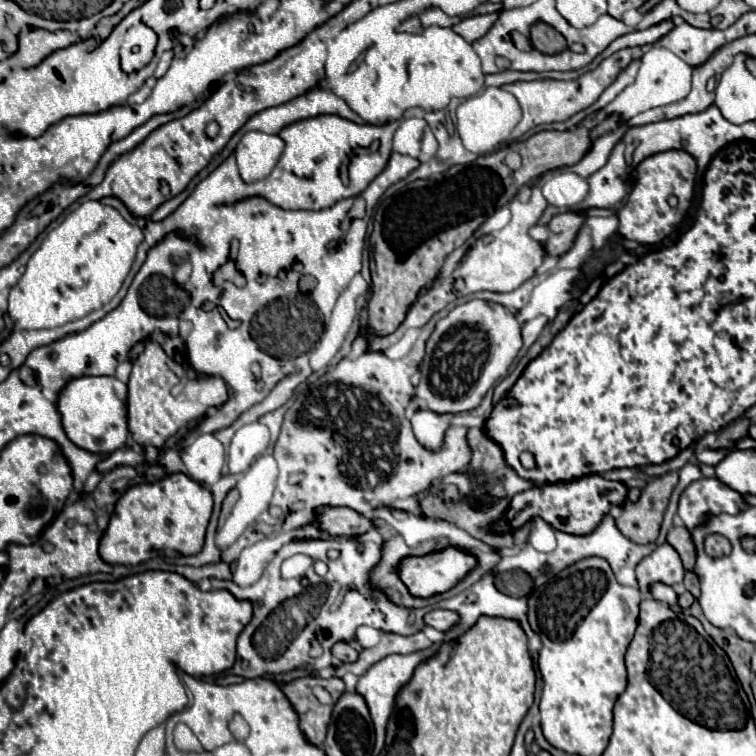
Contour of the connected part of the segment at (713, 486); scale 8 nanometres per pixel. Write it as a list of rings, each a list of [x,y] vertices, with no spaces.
[[[700,478],[682,492],[678,516],[682,518],[684,526],[692,530],[706,524],[712,516],[722,512],[738,514],[748,506],[750,504],[740,492],[722,484],[718,478]]]

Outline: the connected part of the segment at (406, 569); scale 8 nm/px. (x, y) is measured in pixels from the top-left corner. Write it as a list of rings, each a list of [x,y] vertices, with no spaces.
[[[446,546],[442,550],[434,550],[424,556],[406,556],[398,564],[398,576],[406,584],[408,592],[416,598],[430,598],[436,594],[444,594],[450,588],[454,588],[458,582],[462,582],[474,568],[478,560],[474,554],[458,548],[458,546]]]

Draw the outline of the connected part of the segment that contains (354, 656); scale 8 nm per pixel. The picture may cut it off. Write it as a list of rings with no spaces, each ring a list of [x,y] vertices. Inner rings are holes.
[[[336,642],[332,648],[332,654],[340,662],[356,662],[358,660],[358,652],[348,642]]]

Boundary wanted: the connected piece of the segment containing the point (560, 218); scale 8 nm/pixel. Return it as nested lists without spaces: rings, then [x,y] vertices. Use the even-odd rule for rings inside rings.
[[[564,212],[564,214],[556,214],[548,228],[550,228],[550,238],[544,242],[544,246],[548,248],[550,256],[562,256],[564,252],[568,252],[576,240],[578,230],[584,226],[586,216],[582,212]]]

